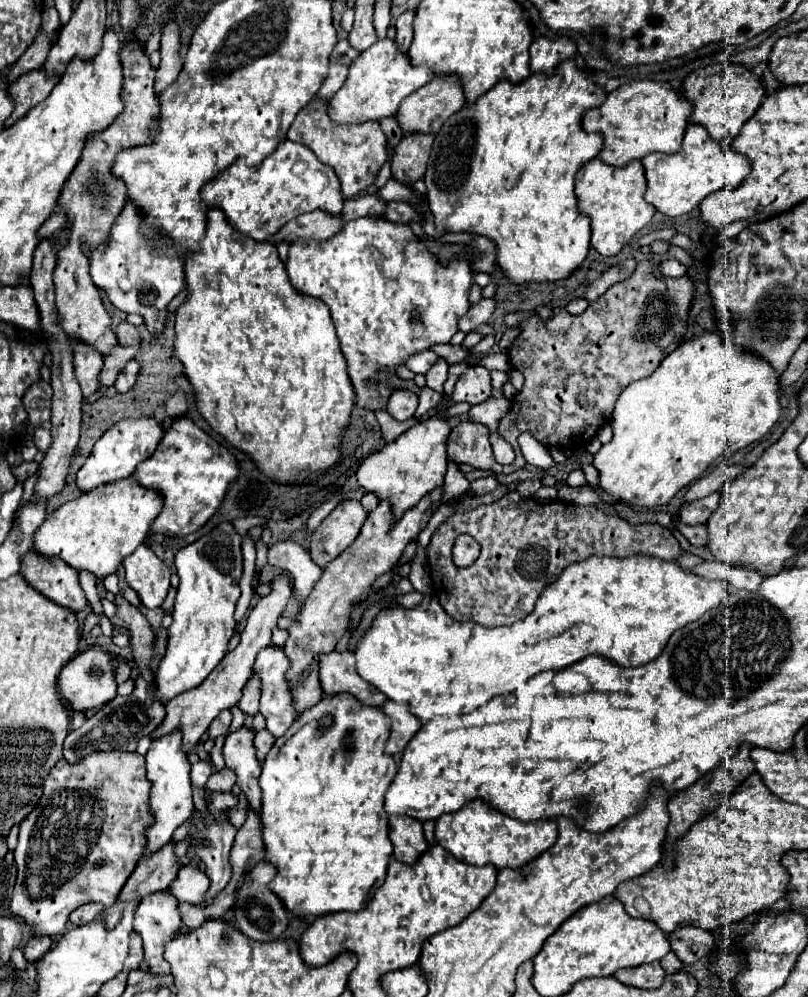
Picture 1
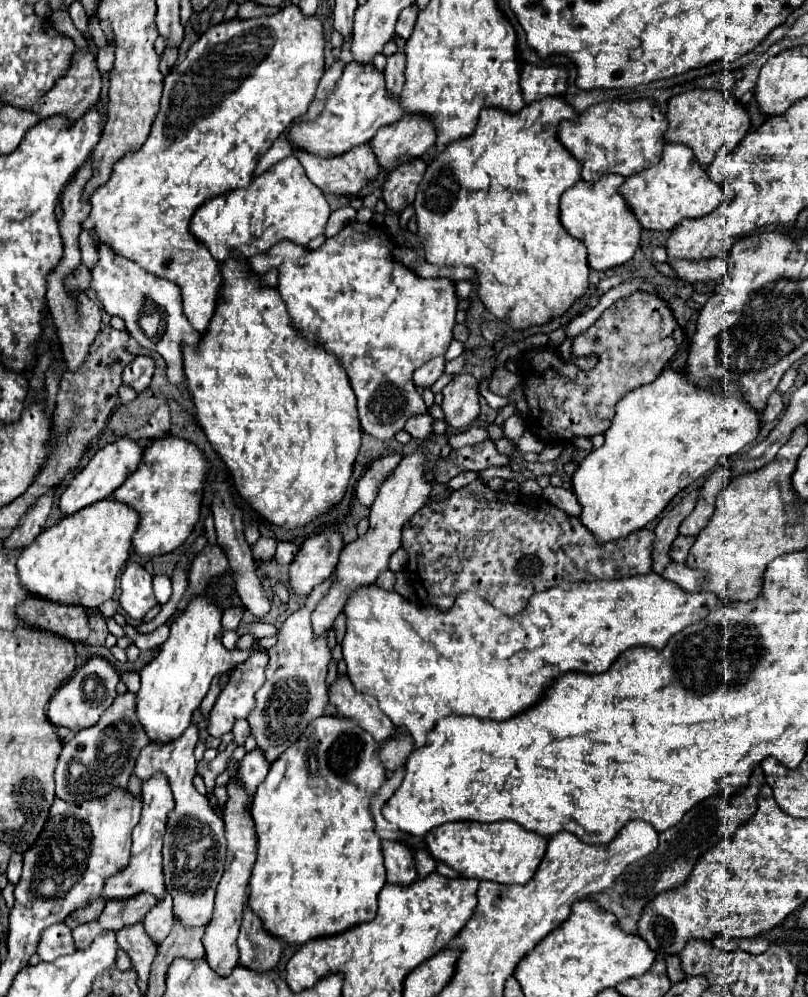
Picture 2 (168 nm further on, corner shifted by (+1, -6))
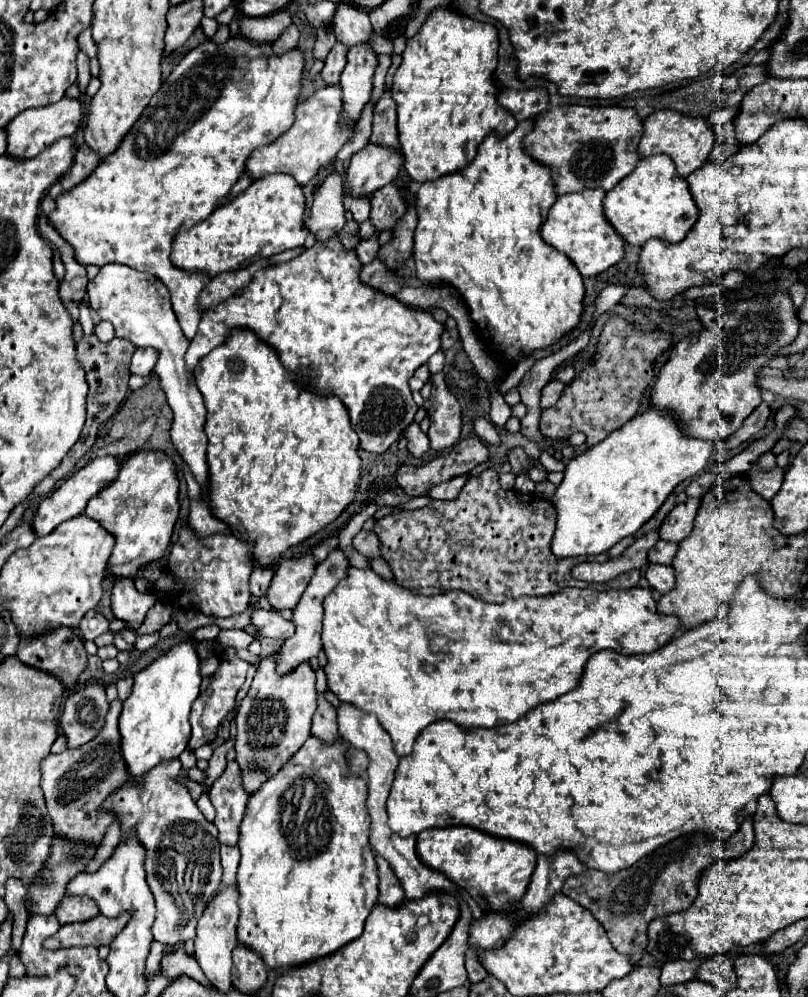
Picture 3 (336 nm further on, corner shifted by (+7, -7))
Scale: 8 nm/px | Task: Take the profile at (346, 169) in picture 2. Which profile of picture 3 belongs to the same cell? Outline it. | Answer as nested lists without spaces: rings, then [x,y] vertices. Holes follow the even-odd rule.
[[[344,195],[344,207],[352,213],[352,217],[358,225],[364,223],[370,215],[370,201],[368,199],[352,199],[352,197]]]

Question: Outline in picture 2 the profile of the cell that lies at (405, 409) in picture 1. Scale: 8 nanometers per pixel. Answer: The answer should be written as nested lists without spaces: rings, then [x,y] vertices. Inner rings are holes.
[[[418,414],[418,416],[406,420],[404,430],[410,432],[418,440],[426,440],[432,434],[432,426],[430,424],[432,424],[432,416],[430,414]]]

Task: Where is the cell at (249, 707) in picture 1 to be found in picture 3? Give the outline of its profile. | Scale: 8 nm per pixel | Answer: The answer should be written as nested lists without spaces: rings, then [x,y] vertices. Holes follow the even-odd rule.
[[[226,741],[226,743],[222,743],[220,747],[216,747],[214,749],[214,755],[212,755],[212,759],[208,761],[208,769],[204,771],[206,773],[206,779],[202,781],[204,785],[206,785],[206,789],[204,789],[204,793],[206,791],[210,791],[210,787],[212,787],[212,783],[224,773],[224,769],[226,769],[226,751],[228,749],[232,749],[234,747],[234,741]]]

